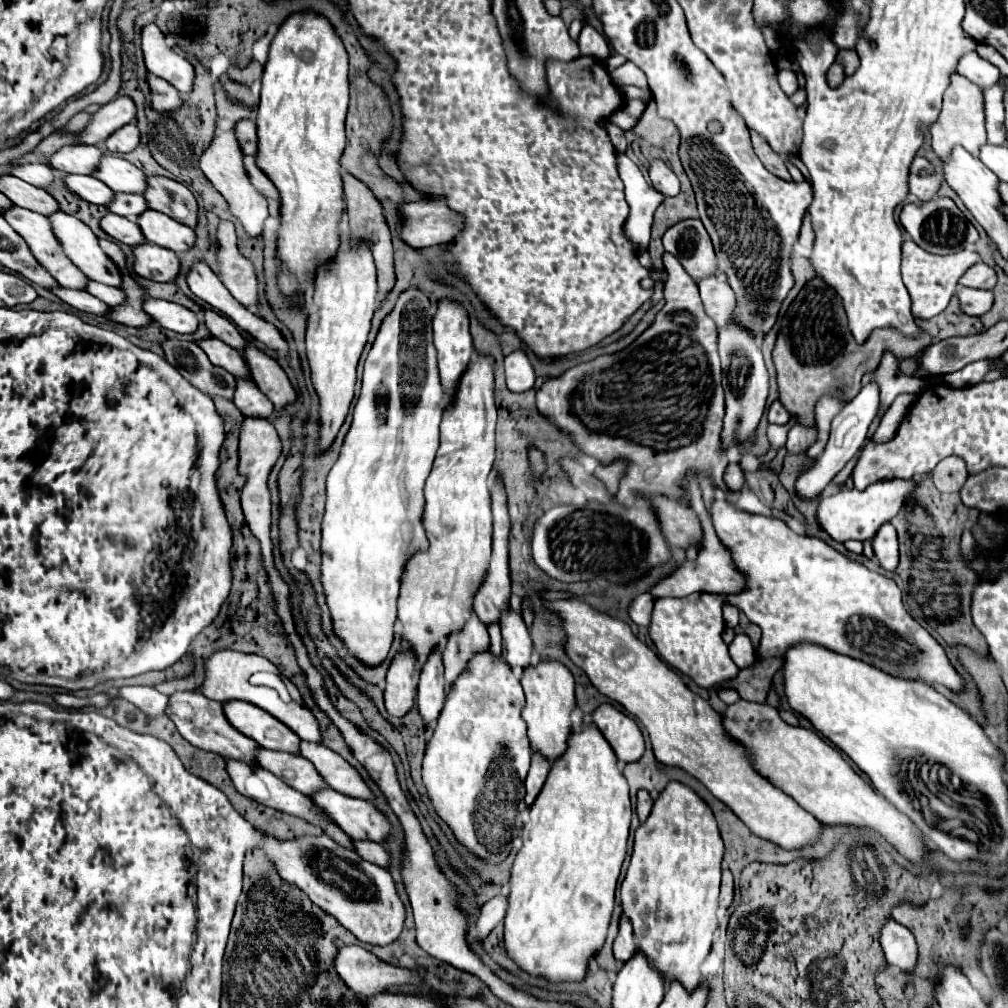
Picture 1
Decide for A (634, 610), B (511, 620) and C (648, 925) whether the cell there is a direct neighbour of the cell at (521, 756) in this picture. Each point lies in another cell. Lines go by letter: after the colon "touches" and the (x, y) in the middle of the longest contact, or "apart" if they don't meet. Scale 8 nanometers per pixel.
A: apart
B: touches (511, 668)
C: apart

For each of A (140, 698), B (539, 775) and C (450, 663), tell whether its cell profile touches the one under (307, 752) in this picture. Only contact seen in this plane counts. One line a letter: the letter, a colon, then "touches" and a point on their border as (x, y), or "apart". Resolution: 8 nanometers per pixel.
A: apart
B: apart
C: apart

